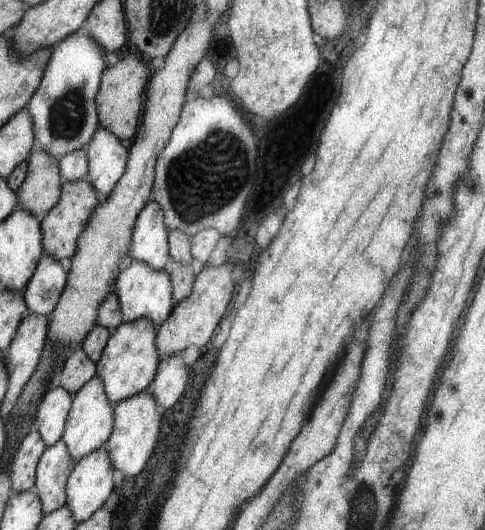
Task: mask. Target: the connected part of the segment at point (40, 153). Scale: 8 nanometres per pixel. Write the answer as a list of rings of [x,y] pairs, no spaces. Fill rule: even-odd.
[[[35,147],[26,160],[28,175],[16,191],[18,207],[41,219],[61,199],[61,168],[59,161],[44,148]]]

